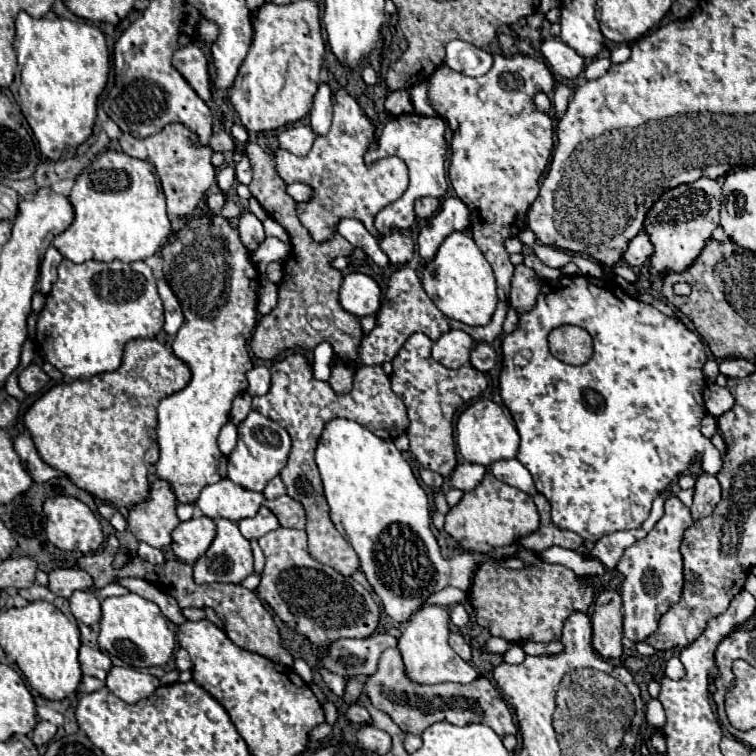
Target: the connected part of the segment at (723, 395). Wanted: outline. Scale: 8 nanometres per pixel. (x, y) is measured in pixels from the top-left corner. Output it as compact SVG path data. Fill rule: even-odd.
M709 383L703 391L703 401L705 401L705 409L713 415L713 417L719 417L723 415L725 411L729 411L735 403L733 395L725 389L725 387L719 387L715 383Z

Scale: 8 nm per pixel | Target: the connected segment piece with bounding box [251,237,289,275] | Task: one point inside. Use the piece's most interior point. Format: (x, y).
(271, 249)

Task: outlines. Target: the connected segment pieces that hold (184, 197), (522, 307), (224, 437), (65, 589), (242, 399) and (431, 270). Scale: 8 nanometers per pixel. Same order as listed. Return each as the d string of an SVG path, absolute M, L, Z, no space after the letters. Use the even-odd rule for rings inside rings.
M169 123L159 133L145 137L145 139L137 139L131 133L123 133L119 139L119 145L127 155L155 165L163 193L167 197L169 215L175 215L175 217L191 215L195 211L195 207L199 205L199 201L203 199L205 191L215 183L217 169L211 165L213 149L209 145L201 147L197 143L195 133L181 123Z
M523 265L515 267L515 275L511 281L509 305L515 307L517 313L525 313L525 311L533 309L535 299L539 295L539 281L535 275L529 275L529 273L533 273L533 271ZM533 277L535 277L535 281L533 281Z
M229 421L219 433L219 449L223 455L229 455L237 443L237 427Z
M55 569L49 573L49 589L59 597L71 597L77 589L91 589L93 579L83 569Z
M248 393L240 394L234 399L230 412L230 420L235 425L242 422L252 410L251 401L252 398Z
M461 231L451 233L441 243L435 257L423 265L419 275L429 299L449 319L461 321L465 325L487 325L491 321L499 301L495 293L495 277L491 265L475 245L471 235L465 235Z

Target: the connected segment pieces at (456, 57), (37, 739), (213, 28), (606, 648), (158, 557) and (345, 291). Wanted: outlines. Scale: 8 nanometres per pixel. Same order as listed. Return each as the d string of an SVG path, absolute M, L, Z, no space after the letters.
M453 39L447 45L445 63L457 73L463 73L469 77L479 77L491 69L493 55L489 51L477 49L475 45L469 45L461 39Z
M39 721L37 727L31 733L31 739L39 747L39 745L47 745L55 737L55 733L57 733L57 727L55 725L51 725L49 721Z
M203 21L199 25L199 39L203 39L205 43L211 45L213 41L217 41L217 37L219 37L219 27L217 25L213 25L209 21Z
M603 591L595 599L591 623L593 623L593 647L597 649L597 653L605 659L621 657L623 615L621 615L621 595L617 591Z
M139 543L139 551L137 553L139 553L141 559L145 559L145 561L149 561L153 565L163 565L165 563L163 551L161 549L155 549L155 547L147 545L147 543Z
M349 273L341 283L339 303L357 317L375 315L381 305L381 289L369 275Z

